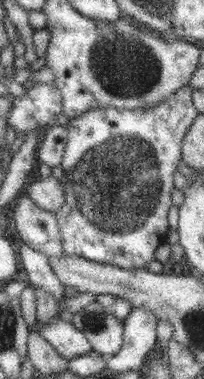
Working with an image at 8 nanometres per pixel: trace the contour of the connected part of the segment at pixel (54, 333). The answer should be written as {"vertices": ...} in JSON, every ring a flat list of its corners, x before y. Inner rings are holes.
{"vertices":[[62,315,55,317,54,323,41,325,39,322,34,329,40,329,42,336,56,347,56,350,71,361,86,355,92,355,96,349,86,332,64,319]]}

